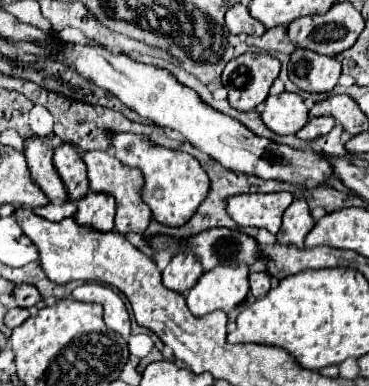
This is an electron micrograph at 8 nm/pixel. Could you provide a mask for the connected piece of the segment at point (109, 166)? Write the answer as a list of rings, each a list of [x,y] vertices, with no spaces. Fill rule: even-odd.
[[[88,151],[88,153],[84,153],[82,159],[88,167],[90,189],[96,193],[108,193],[116,199],[116,221],[114,221],[116,225],[114,225],[114,229],[118,233],[126,233],[126,231],[144,233],[150,219],[152,219],[152,211],[142,199],[142,189],[144,189],[142,171],[126,167],[124,163],[120,163],[114,155],[106,153],[106,151]]]

